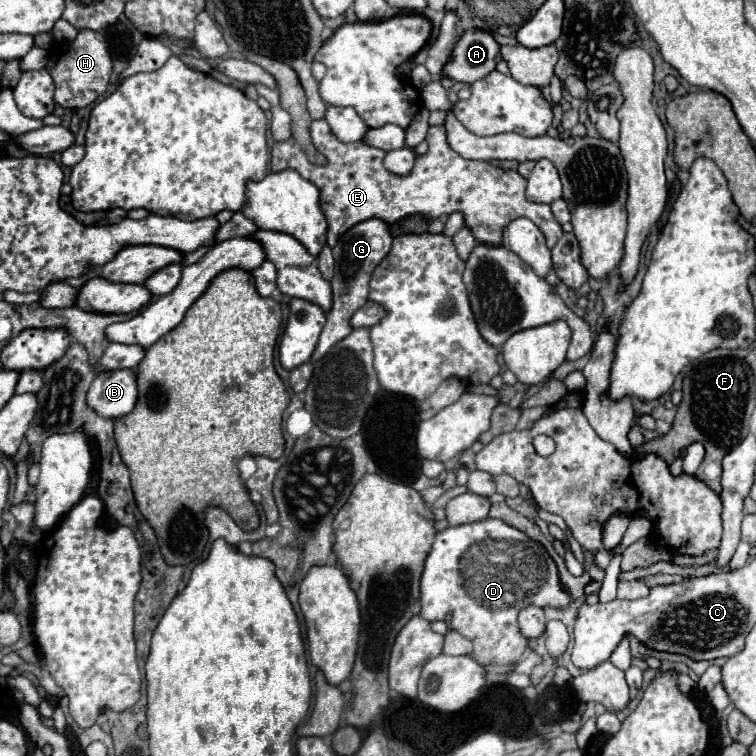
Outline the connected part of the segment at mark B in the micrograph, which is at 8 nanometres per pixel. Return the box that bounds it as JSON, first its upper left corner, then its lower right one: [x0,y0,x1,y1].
[86,369,138,419]

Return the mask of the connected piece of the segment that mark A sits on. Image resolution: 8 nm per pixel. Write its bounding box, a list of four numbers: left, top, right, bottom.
[444,29,500,83]

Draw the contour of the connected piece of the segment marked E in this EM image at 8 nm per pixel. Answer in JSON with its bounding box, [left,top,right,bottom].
[272,119,564,249]

